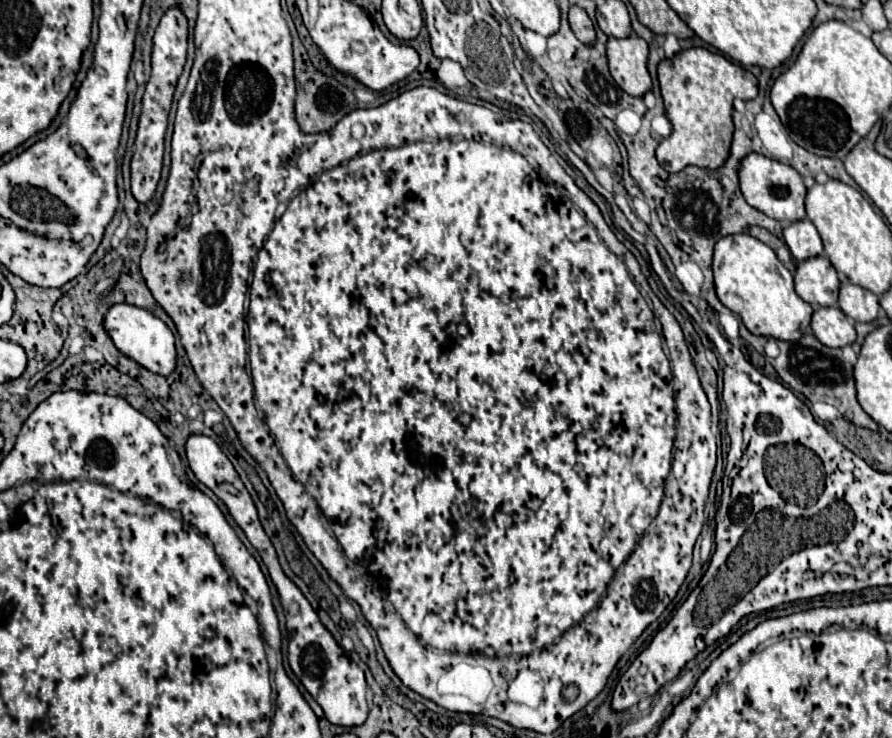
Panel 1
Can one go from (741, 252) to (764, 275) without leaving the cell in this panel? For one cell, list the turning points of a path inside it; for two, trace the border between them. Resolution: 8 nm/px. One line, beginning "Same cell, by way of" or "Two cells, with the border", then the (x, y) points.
Same cell, by way of (755, 266)

